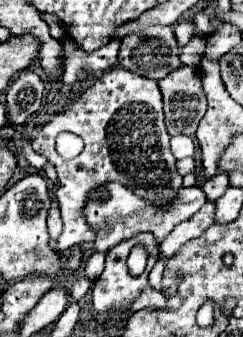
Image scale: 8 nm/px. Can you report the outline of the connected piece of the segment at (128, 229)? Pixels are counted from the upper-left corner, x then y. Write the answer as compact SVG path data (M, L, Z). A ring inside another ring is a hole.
M106 182L106 186L98 186L94 194L90 194L90 202L86 202L82 214L90 226L94 226L96 232L96 248L100 252L110 250L110 246L116 246L116 242L124 242L140 232L152 232L154 238L158 238L158 244L172 232L176 224L182 220L188 220L192 214L196 214L206 204L206 196L200 186L182 188L182 194L174 198L174 206L150 206L150 202L142 202L130 188L122 186L120 182Z

